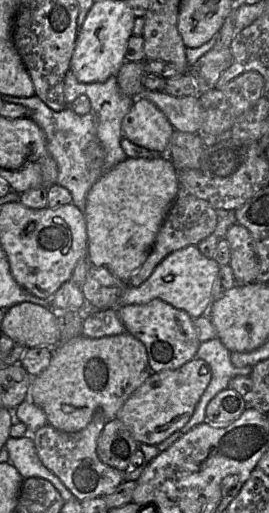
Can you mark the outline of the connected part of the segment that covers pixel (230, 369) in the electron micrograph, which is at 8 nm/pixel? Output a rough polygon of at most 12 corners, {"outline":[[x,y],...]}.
{"outline":[[219,338],[201,342],[196,357],[211,368],[211,380],[180,436],[206,422],[206,407],[232,378],[250,376],[237,368]]}

